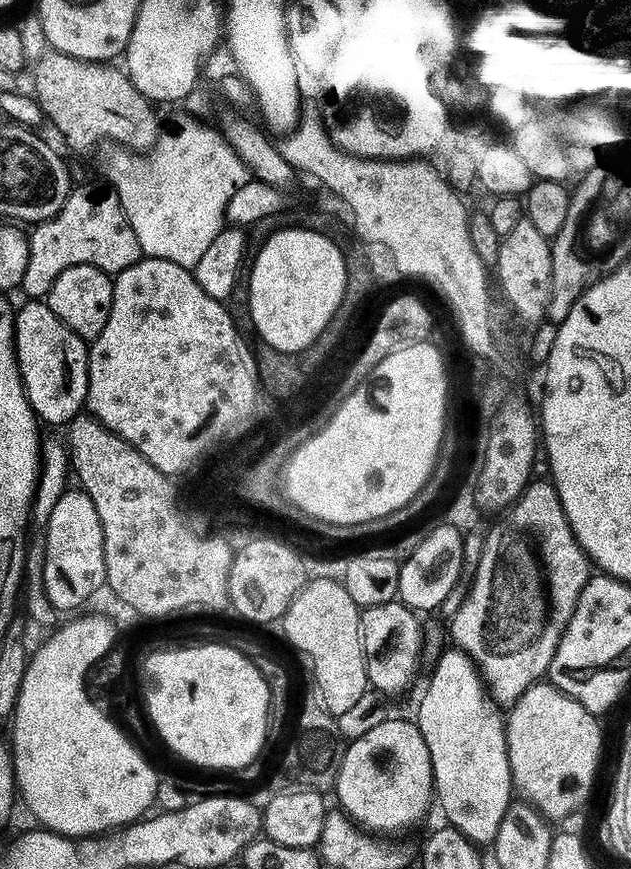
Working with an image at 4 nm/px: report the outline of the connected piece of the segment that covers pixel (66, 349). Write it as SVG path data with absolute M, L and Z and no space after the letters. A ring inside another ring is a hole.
M28 298L25 304L15 309L14 346L16 347L16 361L20 377L24 383L24 393L35 410L37 417L45 425L60 424L67 426L76 416L81 415L88 399L88 349L89 345L70 326L63 324L50 310L50 306L40 298Z

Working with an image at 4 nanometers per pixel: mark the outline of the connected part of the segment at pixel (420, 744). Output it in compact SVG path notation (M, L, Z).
M384 720L364 732L344 749L342 766L334 785L339 807L361 828L373 834L404 834L407 828L420 824L428 807L434 804L430 751L426 748L417 725L408 720Z

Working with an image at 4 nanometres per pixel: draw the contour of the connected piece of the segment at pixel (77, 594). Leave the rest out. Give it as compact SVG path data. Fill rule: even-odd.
M65 490L58 498L58 506L50 514L44 536L44 584L49 602L57 613L72 614L75 608L84 608L94 590L106 582L104 535L98 510L82 490Z

